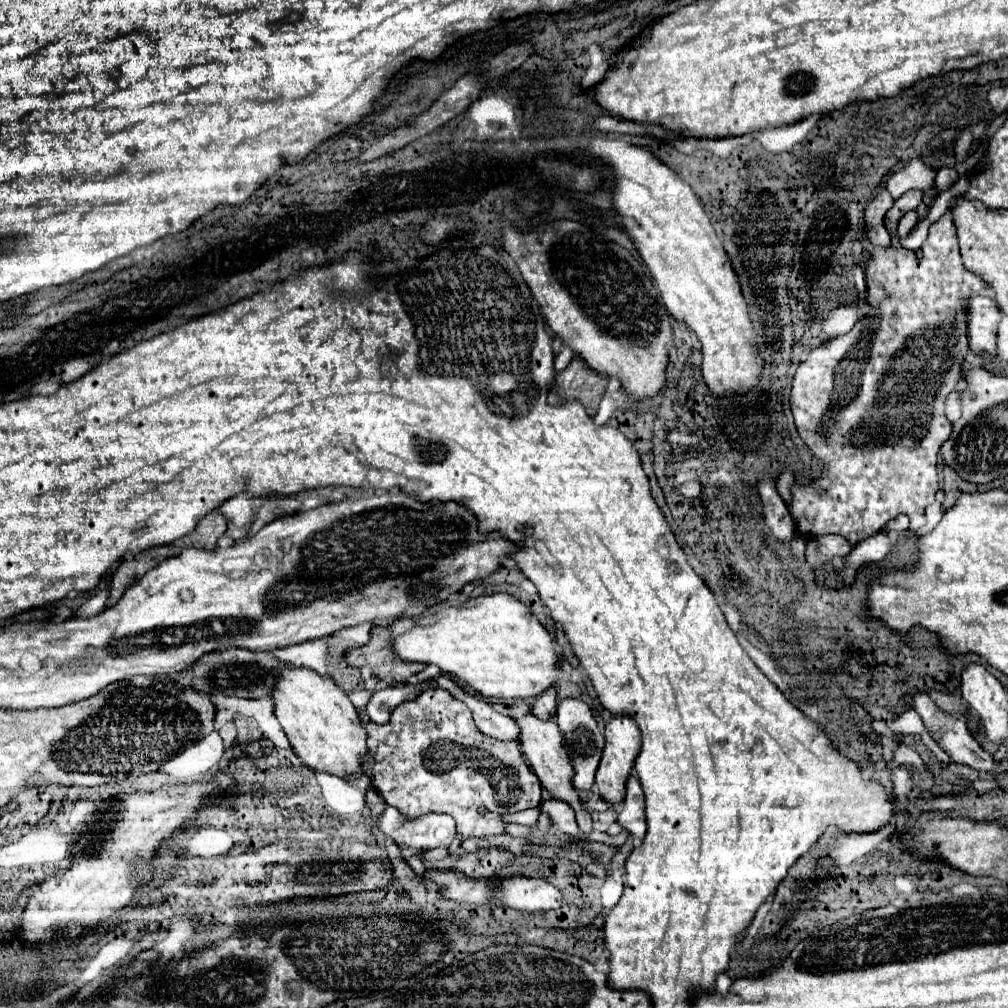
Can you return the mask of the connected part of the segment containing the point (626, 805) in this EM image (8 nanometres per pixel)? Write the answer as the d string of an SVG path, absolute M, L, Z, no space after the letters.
M635 776L627 782L627 796L619 808L619 824L635 838L643 840L647 832L647 820L645 820L645 796L641 790L641 784Z

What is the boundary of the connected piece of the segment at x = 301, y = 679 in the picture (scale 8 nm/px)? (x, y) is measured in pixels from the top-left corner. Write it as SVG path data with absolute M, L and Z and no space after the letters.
M287 666L281 670L279 684L275 684L271 696L275 698L275 716L305 766L343 780L363 774L361 764L369 752L367 730L347 694L331 678L323 678L307 668Z

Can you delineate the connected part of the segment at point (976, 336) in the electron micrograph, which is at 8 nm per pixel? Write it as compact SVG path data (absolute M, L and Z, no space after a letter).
M975 296L969 304L969 348L981 358L985 352L997 354L997 324L1001 322L1001 310L989 296Z

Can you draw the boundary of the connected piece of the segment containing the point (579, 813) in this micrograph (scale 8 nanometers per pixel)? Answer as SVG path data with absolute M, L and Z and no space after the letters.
M527 714L525 718L517 720L519 728L521 728L521 736L519 736L519 742L523 746L523 754L529 762L529 766L533 768L533 772L539 776L543 788L551 794L551 798L559 800L559 802L567 802L573 810L575 810L575 816L577 816L577 824L583 832L591 832L591 814L581 806L581 798L573 786L573 766L571 766L571 760L567 756L567 750L563 748L563 740L561 740L561 732L555 724L555 720L539 720L535 718L533 714Z

